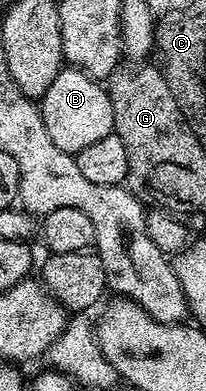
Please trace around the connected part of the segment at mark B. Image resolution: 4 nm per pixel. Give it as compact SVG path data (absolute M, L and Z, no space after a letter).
M63 68L59 76L51 83L51 88L39 99L43 124L47 124L47 136L51 136L51 144L55 148L63 148L63 152L76 156L83 152L83 148L88 148L91 144L96 144L103 140L103 136L114 133L113 128L113 109L109 99L109 91L98 79L84 74L80 68Z

